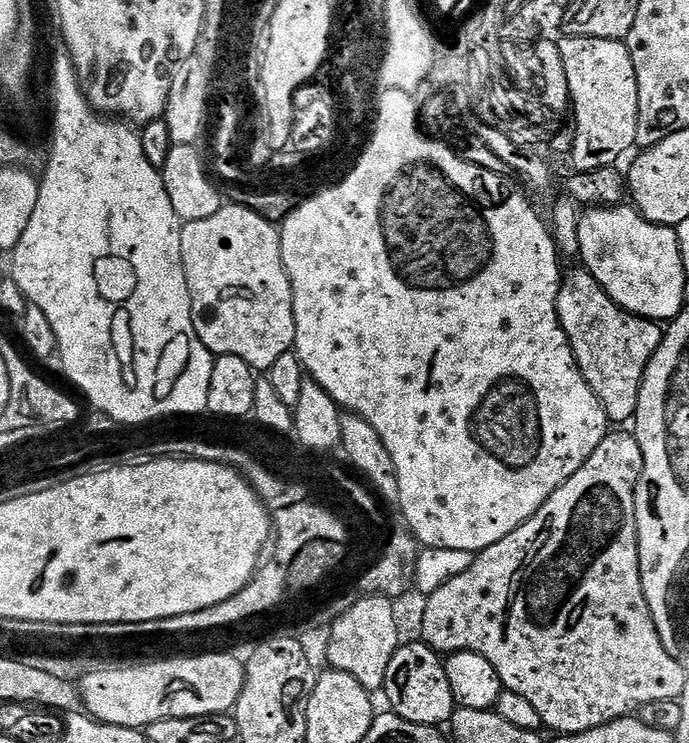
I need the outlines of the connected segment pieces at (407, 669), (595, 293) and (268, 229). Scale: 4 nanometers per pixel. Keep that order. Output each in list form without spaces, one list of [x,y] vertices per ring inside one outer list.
[[[423,642],[402,645],[394,658],[390,658],[382,696],[388,699],[387,707],[391,711],[406,718],[406,722],[415,724],[447,725],[457,709],[454,694],[450,694],[450,681],[446,679],[441,653],[435,652]]]
[[[572,266],[563,273],[556,309],[560,324],[572,347],[582,378],[594,390],[598,402],[606,410],[609,421],[616,426],[633,419],[638,410],[638,394],[646,366],[658,350],[664,328],[657,321],[630,314],[618,306],[602,290],[602,286],[583,266]]]
[[[239,202],[225,203],[216,214],[201,221],[190,221],[182,227],[182,262],[186,270],[186,282],[190,290],[190,302],[192,303],[192,321],[198,338],[212,351],[213,357],[237,356],[242,358],[253,370],[267,370],[278,362],[282,354],[293,351],[296,342],[296,323],[294,322],[294,306],[292,305],[292,287],[290,278],[284,269],[282,262],[282,246],[280,245],[280,233],[277,225],[272,224],[266,218],[262,218],[254,210],[245,208]]]

